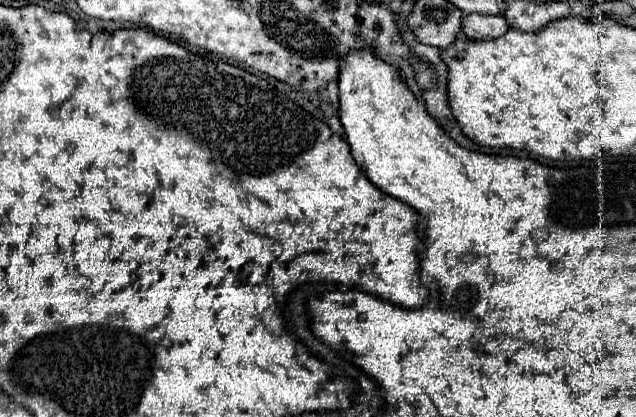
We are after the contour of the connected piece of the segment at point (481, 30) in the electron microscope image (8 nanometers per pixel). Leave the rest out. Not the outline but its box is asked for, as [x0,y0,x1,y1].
[462,13,510,41]

